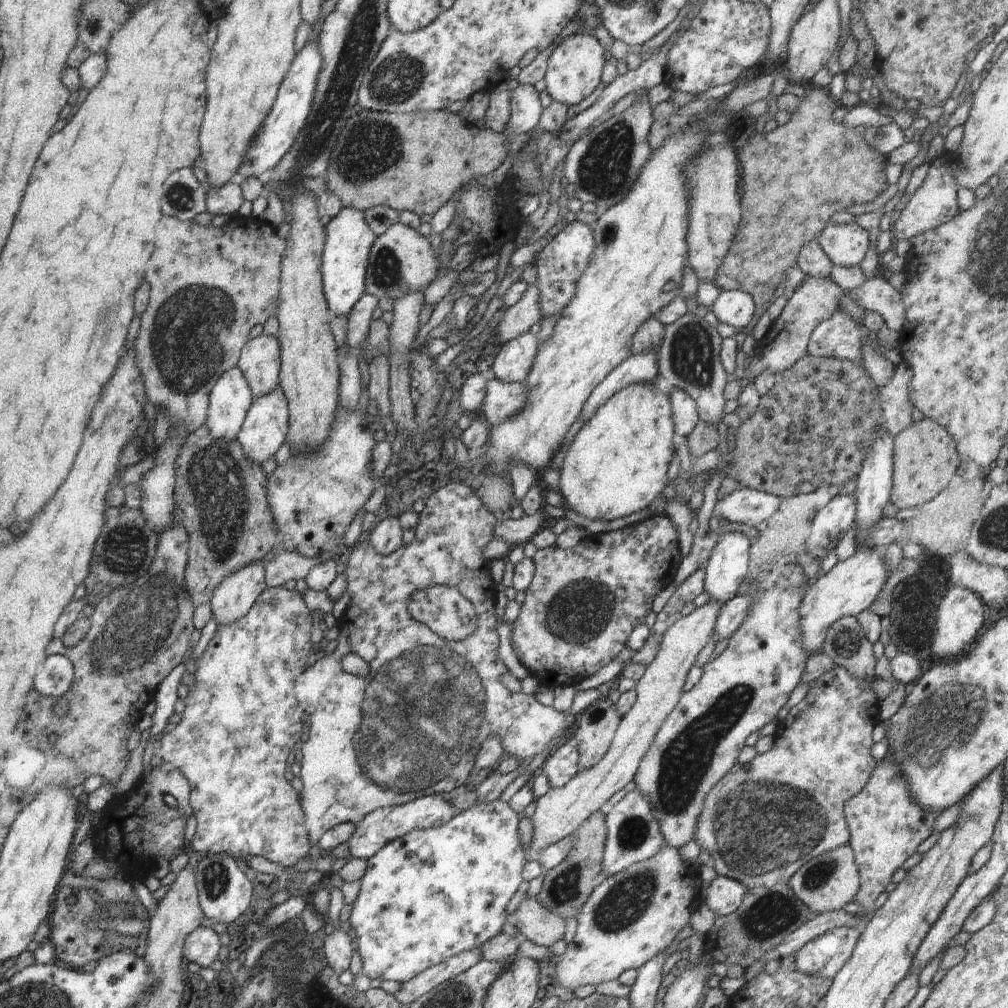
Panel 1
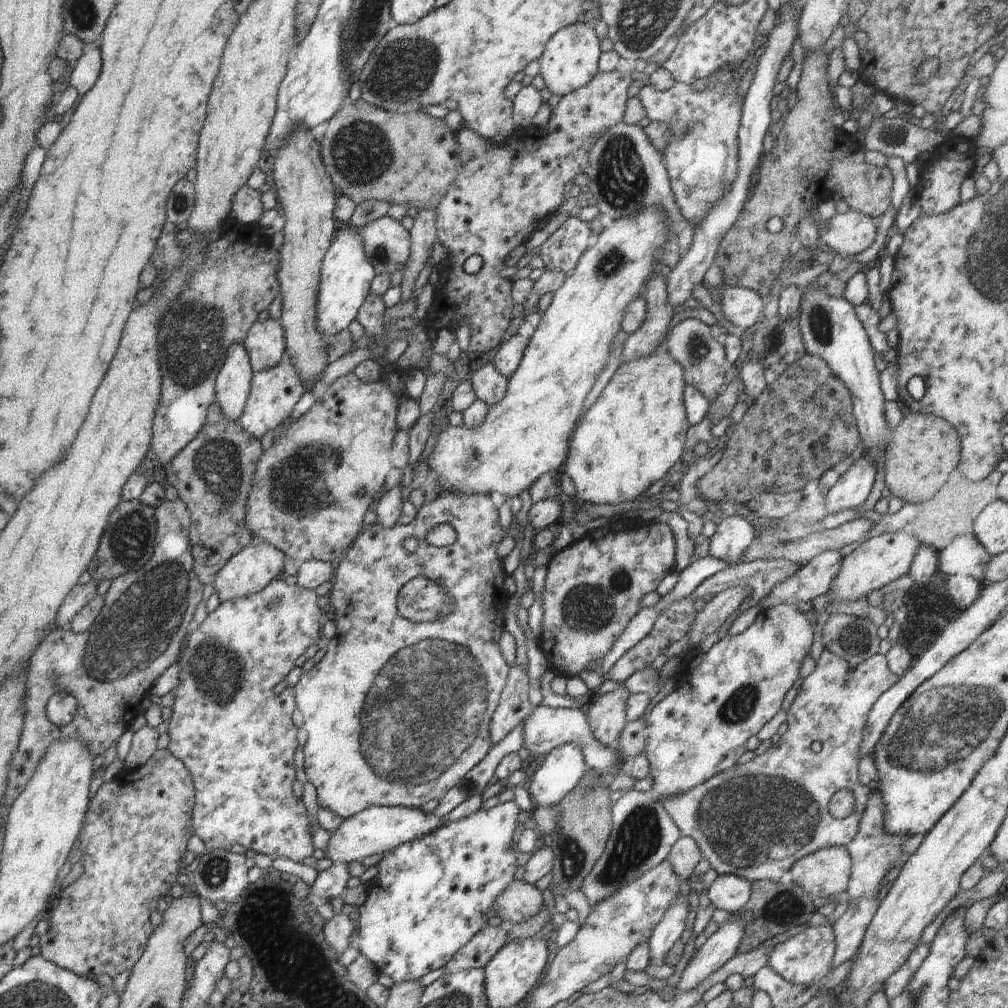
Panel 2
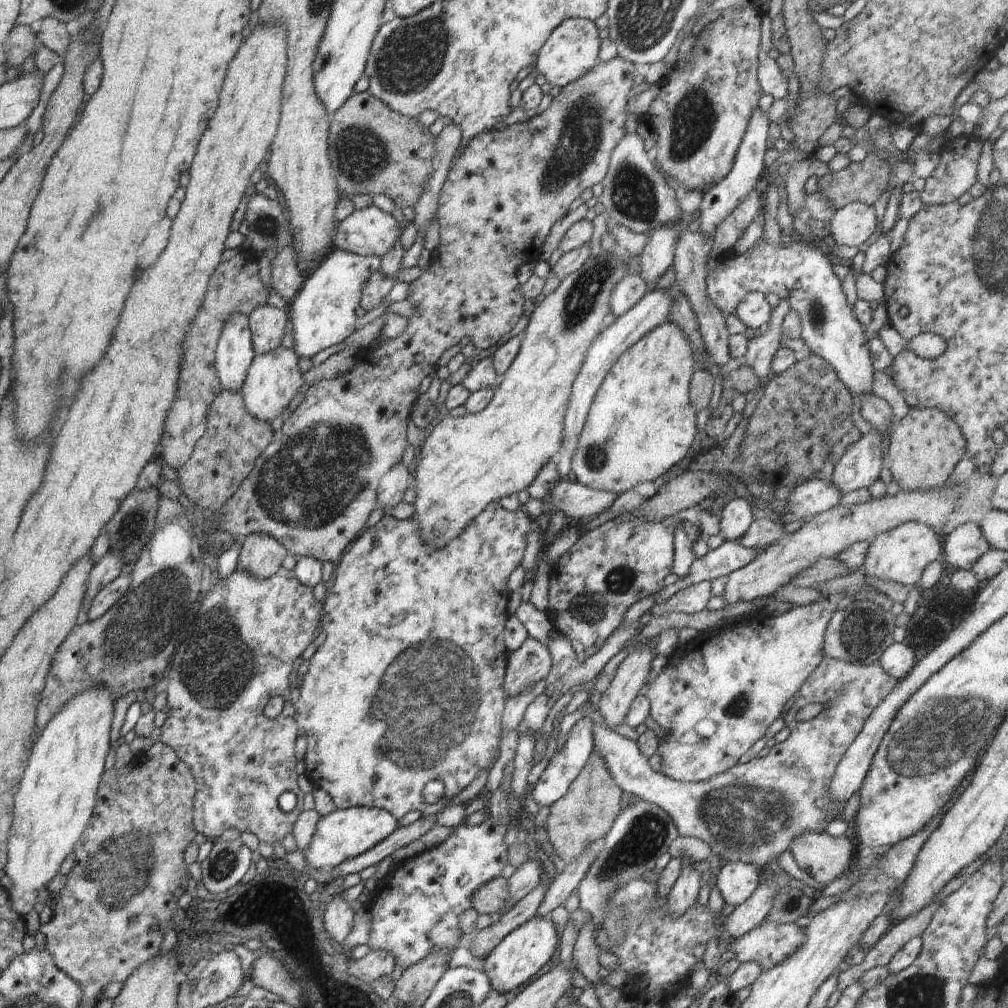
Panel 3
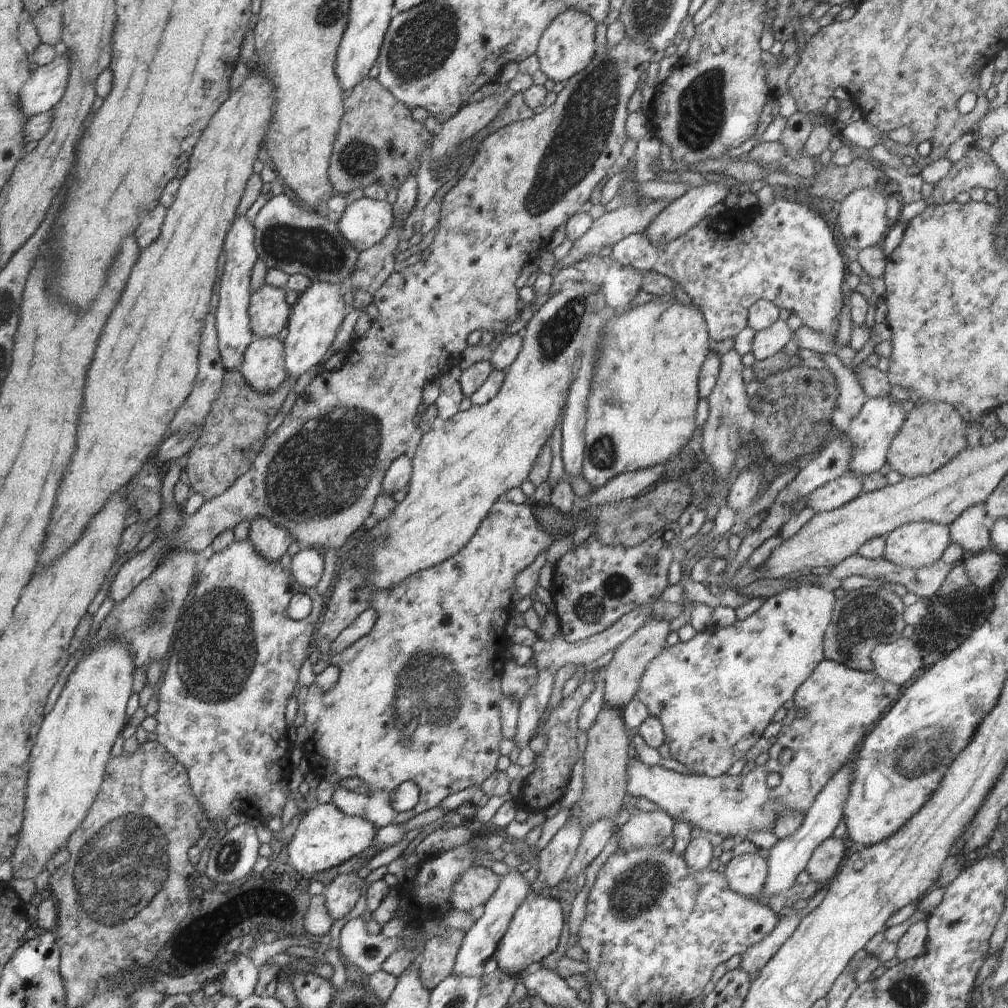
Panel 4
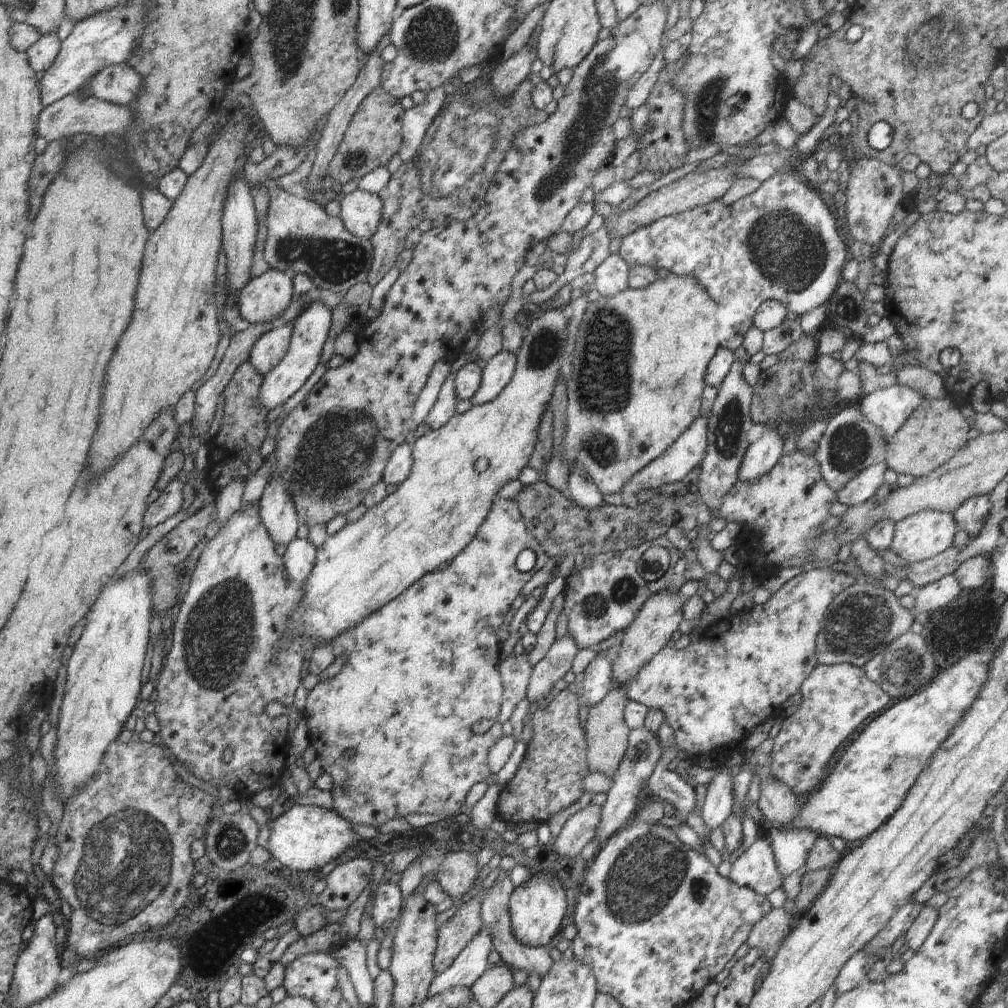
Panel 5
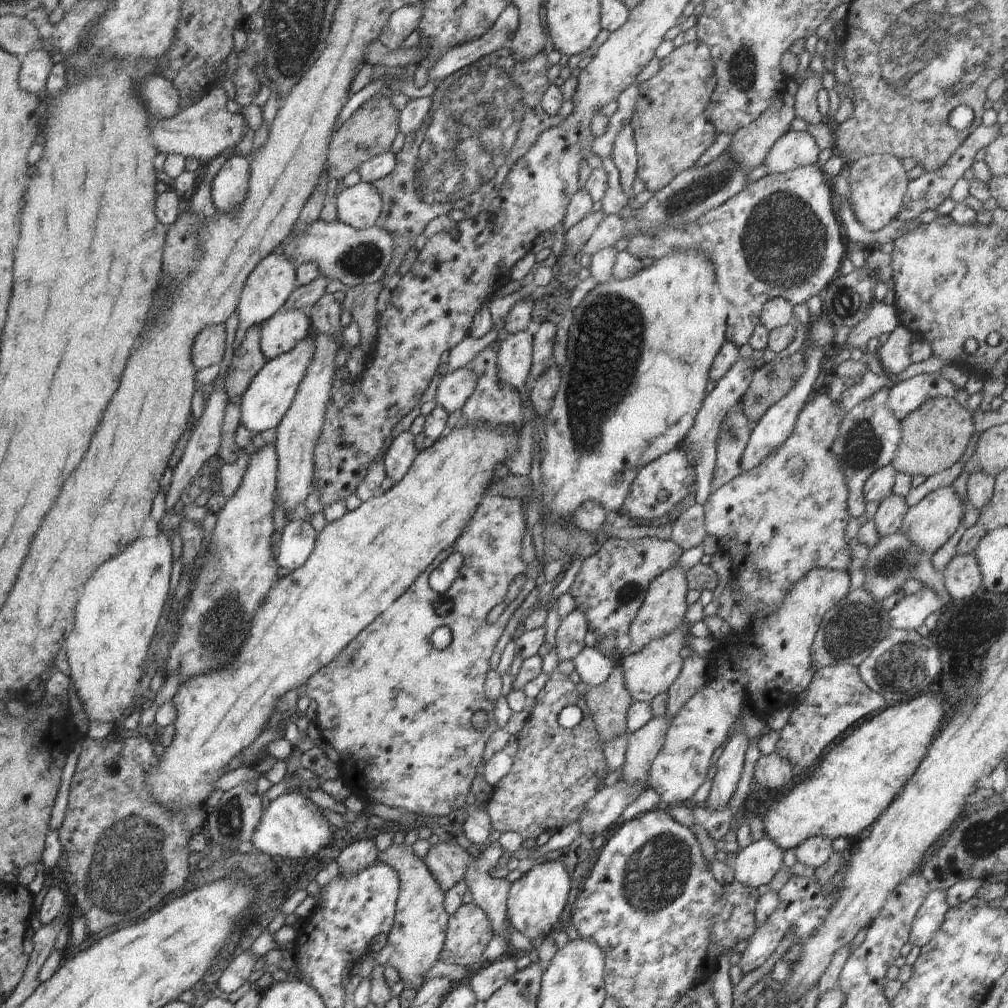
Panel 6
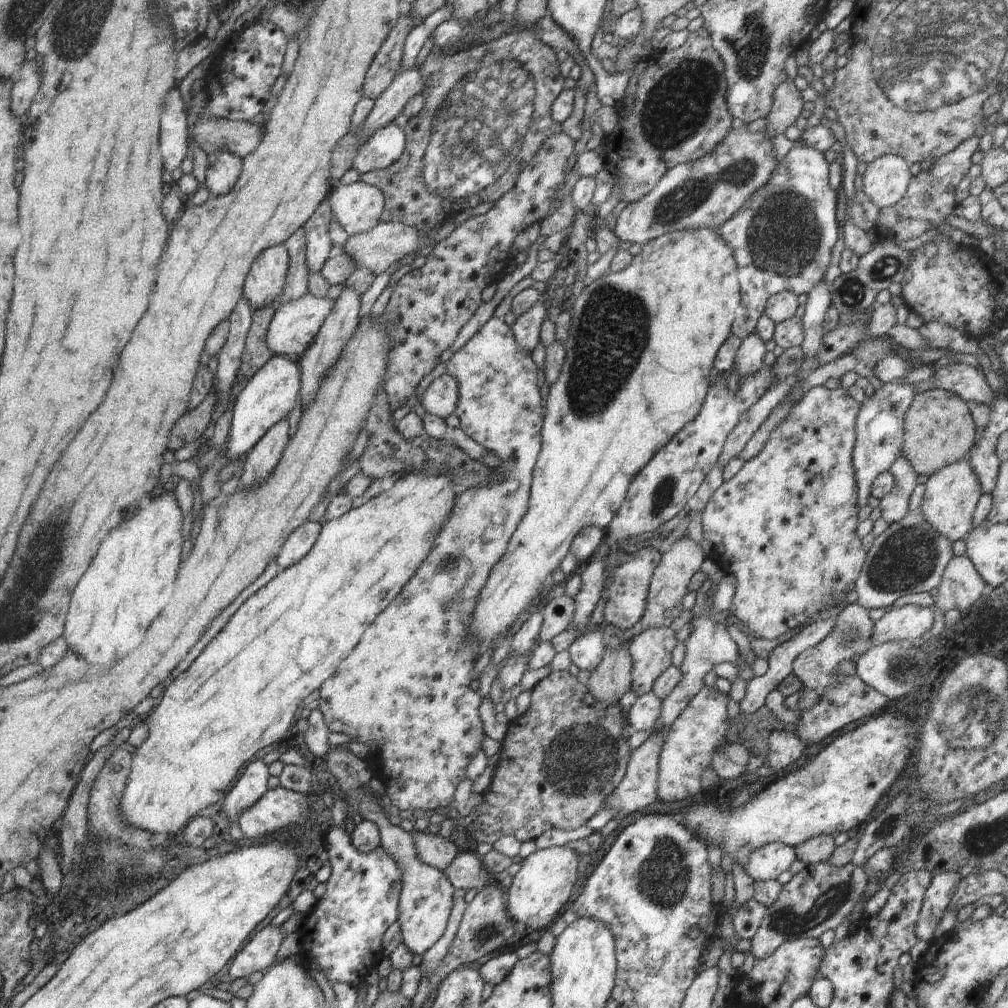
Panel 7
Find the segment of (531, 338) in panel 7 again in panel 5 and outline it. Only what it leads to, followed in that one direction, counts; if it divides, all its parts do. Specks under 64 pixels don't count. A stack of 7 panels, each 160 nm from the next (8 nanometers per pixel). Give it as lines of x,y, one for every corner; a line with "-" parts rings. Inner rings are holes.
500,351
483,368
480,388
472,396
472,406
480,406
494,400
510,382
516,366
516,354

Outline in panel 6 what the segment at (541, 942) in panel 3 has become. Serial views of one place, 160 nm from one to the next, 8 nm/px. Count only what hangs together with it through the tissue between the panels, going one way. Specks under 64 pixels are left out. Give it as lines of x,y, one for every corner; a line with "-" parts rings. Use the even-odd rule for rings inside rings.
559,861
536,862
520,880
510,884
506,900
507,916
512,926
531,942
539,943
553,935
562,922
562,913
568,902
571,880
564,863

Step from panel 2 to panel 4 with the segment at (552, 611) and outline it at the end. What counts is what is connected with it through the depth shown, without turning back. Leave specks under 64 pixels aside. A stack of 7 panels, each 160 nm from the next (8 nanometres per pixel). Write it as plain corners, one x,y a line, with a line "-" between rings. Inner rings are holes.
674,521
663,523
659,531
634,546
605,545
591,534
581,545
569,549
555,564
549,587
563,639
569,643
587,639
639,606
656,602
669,586
669,568
680,543
680,528
-
646,558
654,558
654,564
645,566

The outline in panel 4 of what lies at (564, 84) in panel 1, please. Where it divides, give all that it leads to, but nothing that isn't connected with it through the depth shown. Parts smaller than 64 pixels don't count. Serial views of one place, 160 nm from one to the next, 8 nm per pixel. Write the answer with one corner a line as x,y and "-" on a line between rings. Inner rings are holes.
574,9
565,10
560,13
542,33
535,54
539,58
542,72
547,78
560,82
568,80
579,72
582,72
588,63
594,58
594,32
597,22
590,18
585,12

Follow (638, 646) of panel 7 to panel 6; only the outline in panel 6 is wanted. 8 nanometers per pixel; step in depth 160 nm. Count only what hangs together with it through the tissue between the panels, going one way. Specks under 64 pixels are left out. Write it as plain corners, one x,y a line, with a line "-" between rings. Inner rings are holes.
689,623
680,624
674,632
666,634
659,640
650,642
644,646
640,652
624,653
620,658
618,665
624,672
626,689
630,694
633,702
652,703
652,700
667,692
670,686
678,679
680,672
683,670
683,659
680,657
681,649
686,646
686,634
689,631

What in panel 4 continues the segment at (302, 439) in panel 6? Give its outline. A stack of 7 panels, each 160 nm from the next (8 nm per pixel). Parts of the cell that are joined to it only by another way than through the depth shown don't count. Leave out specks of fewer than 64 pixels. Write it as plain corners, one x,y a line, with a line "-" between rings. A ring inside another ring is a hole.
264,517
251,522
248,538
254,550
269,563
279,562
294,541
283,528

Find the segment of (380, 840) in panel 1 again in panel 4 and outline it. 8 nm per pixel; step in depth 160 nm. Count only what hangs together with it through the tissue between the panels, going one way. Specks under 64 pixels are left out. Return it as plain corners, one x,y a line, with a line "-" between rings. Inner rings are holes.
331,802
319,804
315,808
307,809
306,814
301,818
298,829
288,844
287,858
299,873
326,872
358,856
360,852
371,846
377,830
374,823
361,816
344,814

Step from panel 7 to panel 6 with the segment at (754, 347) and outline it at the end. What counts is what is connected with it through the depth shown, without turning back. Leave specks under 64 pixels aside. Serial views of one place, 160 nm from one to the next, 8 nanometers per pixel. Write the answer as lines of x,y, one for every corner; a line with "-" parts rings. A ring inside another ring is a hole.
751,356
741,357
729,372
716,384
716,388
709,394
706,394
702,407
696,416
694,426
690,428
690,432
686,434
686,438
681,441
678,446
682,450
686,450
686,456
692,460
694,464
694,478
697,484
698,498
697,504
704,505
708,495
711,493
711,482
713,480
714,470
716,468
716,450
717,436
720,432
720,426
728,414
728,410
732,410
740,401
744,392
747,392
754,374
757,372
756,360

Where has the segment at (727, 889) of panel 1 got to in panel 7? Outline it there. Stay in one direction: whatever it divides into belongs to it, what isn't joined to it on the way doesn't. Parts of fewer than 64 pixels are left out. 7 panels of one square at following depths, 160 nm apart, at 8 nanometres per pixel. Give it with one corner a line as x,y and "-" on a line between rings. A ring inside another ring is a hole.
776,842
756,848
744,868
755,882
777,880
785,871
789,871
796,859
794,847

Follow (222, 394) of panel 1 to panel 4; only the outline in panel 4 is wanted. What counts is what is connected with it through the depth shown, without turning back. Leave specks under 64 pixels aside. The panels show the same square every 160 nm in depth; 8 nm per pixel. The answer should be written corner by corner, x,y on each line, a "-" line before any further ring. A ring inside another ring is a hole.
246,216
236,218
231,224
225,238
226,263
220,279
218,307
215,309
217,326
218,350
222,357
222,364
226,371
238,371
242,366
244,353
248,345
254,340
250,326
248,307
251,295
251,270
259,259
254,242
255,230
253,222
248,222

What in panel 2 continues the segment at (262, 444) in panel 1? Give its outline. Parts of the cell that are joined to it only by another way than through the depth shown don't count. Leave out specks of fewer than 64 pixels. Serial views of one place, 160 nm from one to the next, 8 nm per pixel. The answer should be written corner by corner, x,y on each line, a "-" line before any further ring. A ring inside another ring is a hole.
287,358
271,369
253,373
250,394
238,420
239,425
251,437
261,440
266,432
287,423
294,406
307,390
301,380

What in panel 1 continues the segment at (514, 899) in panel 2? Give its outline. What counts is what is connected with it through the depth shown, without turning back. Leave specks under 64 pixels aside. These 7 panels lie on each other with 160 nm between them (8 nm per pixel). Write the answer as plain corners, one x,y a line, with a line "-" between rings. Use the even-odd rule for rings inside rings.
527,894
523,895
523,901
510,918
523,938
551,948
564,938
565,919
557,914
550,914
536,897
531,900
528,898

